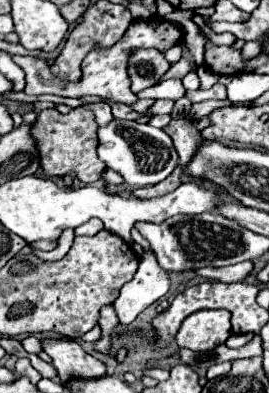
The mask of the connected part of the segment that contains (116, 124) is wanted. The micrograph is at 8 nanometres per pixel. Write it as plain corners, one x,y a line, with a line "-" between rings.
113,119
111,123
99,127
97,135
99,135
99,147
97,147
99,159
109,169
121,173
125,183
131,187
155,185
155,183
163,181
167,175
171,175
171,171
179,163
173,141
163,129
151,127
151,125
145,125
139,121

